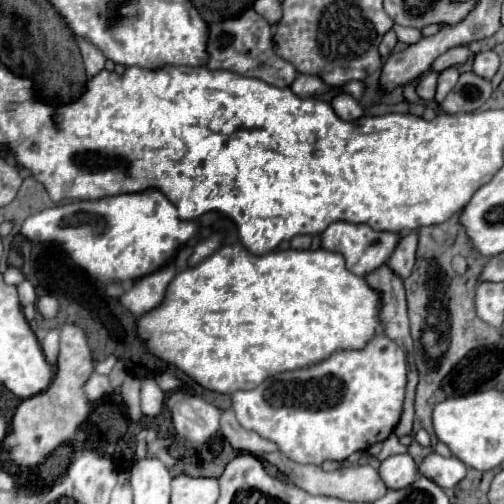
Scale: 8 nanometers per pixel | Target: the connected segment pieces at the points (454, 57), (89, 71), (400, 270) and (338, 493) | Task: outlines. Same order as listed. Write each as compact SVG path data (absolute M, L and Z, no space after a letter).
M462 46L462 48L452 48L452 50L444 52L442 56L438 56L438 58L434 60L432 70L434 70L434 72L442 72L442 70L446 70L446 68L450 68L450 66L460 66L460 64L464 64L470 56L472 56L472 52L470 52L470 48L466 48L466 46Z
M80 40L78 46L80 46L82 60L84 60L86 76L92 78L92 76L100 74L100 72L104 70L104 66L106 66L106 58L104 58L104 54L102 54L96 46L92 46L90 42L86 42L86 40Z
M416 232L404 234L404 236L400 238L400 242L396 244L390 260L388 260L388 266L390 266L400 278L410 276L410 272L412 272L412 268L414 268L416 244L418 244L418 234L416 234Z
M278 450L264 456L264 460L274 464L280 472L284 472L288 478L292 478L298 488L302 488L308 494L324 494L324 496L334 496L334 498L342 498L342 500L348 500L348 502L374 502L380 496L384 496L384 492L388 490L386 484L380 480L378 470L374 470L368 464L364 464L364 466L354 464L354 466L348 466L348 468L338 468L338 470L332 470L332 472L324 472L320 466L296 464Z

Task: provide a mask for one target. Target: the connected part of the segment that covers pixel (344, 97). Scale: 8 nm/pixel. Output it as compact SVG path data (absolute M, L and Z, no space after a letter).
M340 94L340 96L336 96L336 98L332 100L332 108L334 108L334 112L336 112L342 120L348 120L348 122L358 120L358 118L364 116L362 106L360 106L350 94Z

